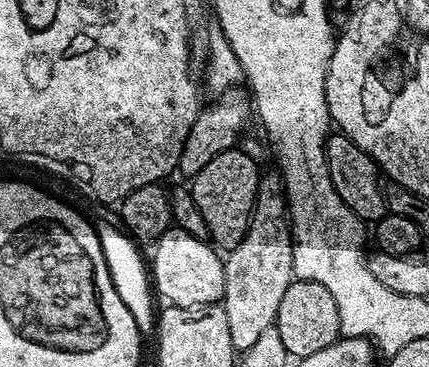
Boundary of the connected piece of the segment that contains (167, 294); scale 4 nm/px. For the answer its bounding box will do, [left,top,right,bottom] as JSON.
[149,226,225,308]

